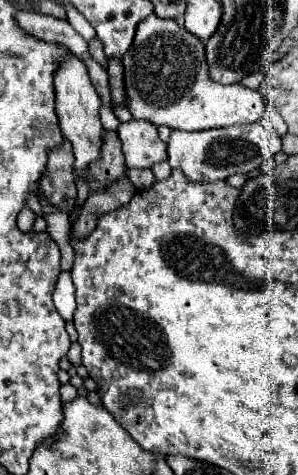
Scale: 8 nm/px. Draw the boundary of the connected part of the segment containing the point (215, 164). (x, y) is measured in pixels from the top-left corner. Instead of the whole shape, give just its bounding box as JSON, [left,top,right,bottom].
[167,122,281,180]

